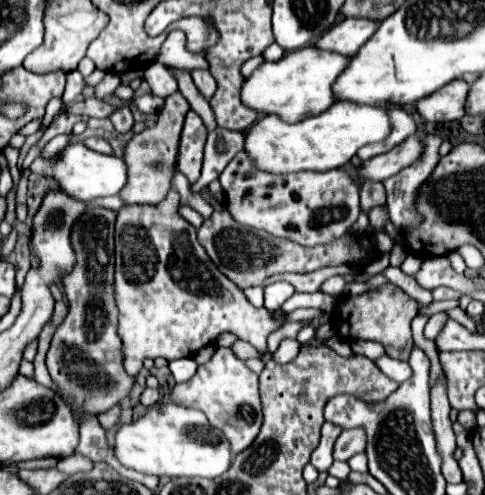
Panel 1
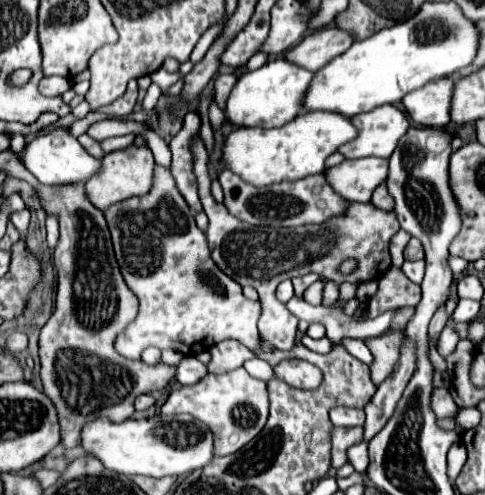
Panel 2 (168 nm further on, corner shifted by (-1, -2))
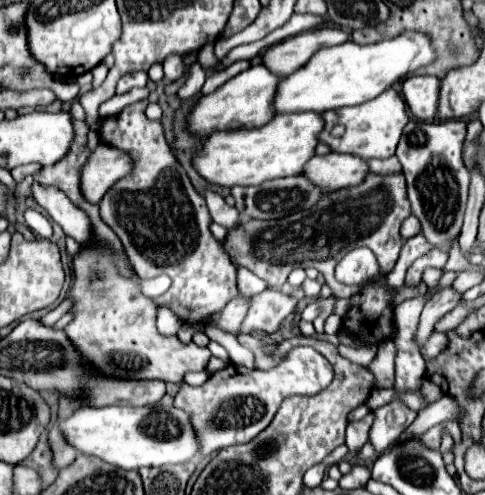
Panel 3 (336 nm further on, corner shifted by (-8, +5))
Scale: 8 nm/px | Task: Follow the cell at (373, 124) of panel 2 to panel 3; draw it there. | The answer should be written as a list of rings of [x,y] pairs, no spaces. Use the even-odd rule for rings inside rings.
[[[386,88],[384,94],[376,96],[374,100],[368,100],[360,106],[328,110],[322,116],[324,116],[324,132],[320,132],[320,142],[328,144],[332,152],[354,154],[360,158],[390,158],[390,156],[394,156],[402,128],[408,124],[406,104],[394,88]],[[336,126],[342,126],[340,134],[334,134]]]

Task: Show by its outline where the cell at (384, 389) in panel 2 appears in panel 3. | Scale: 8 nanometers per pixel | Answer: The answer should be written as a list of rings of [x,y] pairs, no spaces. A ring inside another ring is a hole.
[[[452,286],[440,288],[440,290],[430,298],[430,302],[424,306],[422,316],[420,316],[420,324],[418,324],[418,332],[416,332],[418,346],[422,346],[422,344],[428,340],[428,336],[430,336],[432,330],[434,330],[434,324],[436,324],[446,312],[450,312],[454,306],[458,306],[460,300],[462,300],[462,294],[456,292]]]

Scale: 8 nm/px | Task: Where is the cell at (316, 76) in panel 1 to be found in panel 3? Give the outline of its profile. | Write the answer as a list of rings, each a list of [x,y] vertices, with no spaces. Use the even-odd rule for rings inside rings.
[[[264,64],[250,66],[248,70],[240,72],[238,76],[230,78],[228,82],[224,82],[212,94],[202,94],[186,118],[186,128],[196,136],[206,138],[216,130],[258,128],[258,126],[268,124],[268,120],[272,120],[272,116],[274,116],[272,100],[274,100],[280,80],[282,78],[272,74]]]

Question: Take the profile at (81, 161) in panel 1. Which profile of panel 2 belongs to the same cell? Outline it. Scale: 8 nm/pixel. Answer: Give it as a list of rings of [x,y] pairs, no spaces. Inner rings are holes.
[[[55,129],[55,131],[35,137],[31,143],[25,145],[25,149],[19,157],[25,163],[25,167],[37,177],[39,183],[51,185],[51,187],[77,185],[77,183],[85,185],[101,169],[101,161],[95,157],[89,157],[83,151],[83,147],[79,145],[79,141],[67,133],[67,129]]]

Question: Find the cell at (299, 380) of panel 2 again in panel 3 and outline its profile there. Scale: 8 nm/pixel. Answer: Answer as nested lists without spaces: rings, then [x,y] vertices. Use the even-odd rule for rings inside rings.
[[[294,348],[272,370],[248,370],[236,364],[226,366],[212,374],[202,386],[182,384],[174,406],[188,412],[196,436],[200,436],[200,456],[210,456],[222,448],[234,444],[246,444],[254,440],[274,418],[282,400],[292,394],[314,396],[332,382],[332,366],[314,348]]]

